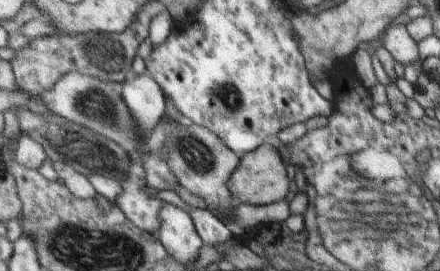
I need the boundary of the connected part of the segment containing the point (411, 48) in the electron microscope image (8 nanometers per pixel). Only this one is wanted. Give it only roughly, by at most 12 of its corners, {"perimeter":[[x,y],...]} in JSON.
{"perimeter":[[406,24],[387,25],[382,43],[405,66],[419,59]]}

